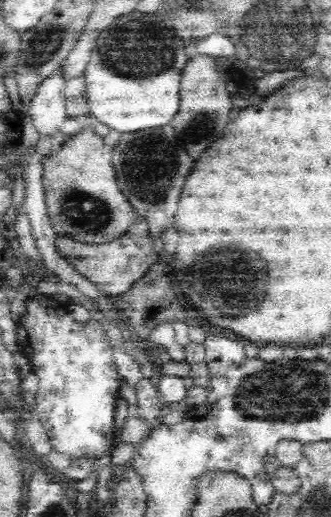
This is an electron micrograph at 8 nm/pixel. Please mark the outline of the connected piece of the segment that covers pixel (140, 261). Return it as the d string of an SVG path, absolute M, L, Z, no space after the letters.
M133 221L128 230L115 241L105 243L83 243L66 234L55 237L56 253L67 265L91 282L97 290L109 297L116 297L129 291L137 279L145 275L147 269L158 263L159 255L153 251L153 237L145 221Z

